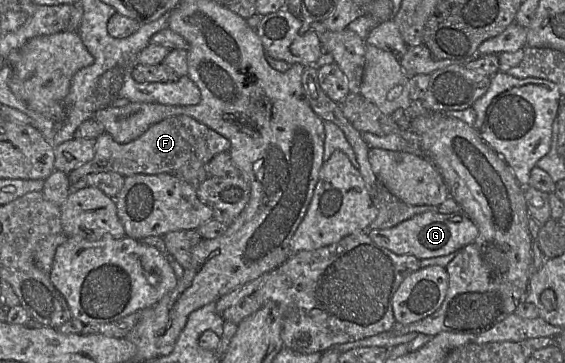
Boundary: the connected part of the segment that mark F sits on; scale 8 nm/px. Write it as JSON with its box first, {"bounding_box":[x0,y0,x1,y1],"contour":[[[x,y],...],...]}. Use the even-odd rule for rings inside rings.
{"bounding_box":[68,115,230,186],"contour":[[[176,115],[151,125],[142,135],[131,142],[116,142],[106,132],[95,139],[95,155],[68,174],[73,186],[91,173],[115,172],[124,177],[134,174],[155,175],[176,173],[181,167],[199,168],[206,165],[218,153],[230,150],[230,141],[205,124],[187,115]]]}

